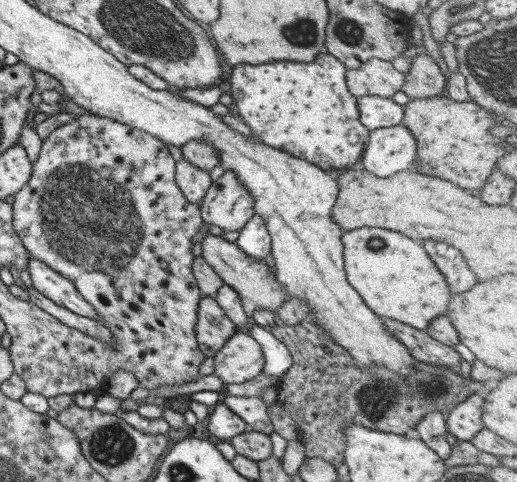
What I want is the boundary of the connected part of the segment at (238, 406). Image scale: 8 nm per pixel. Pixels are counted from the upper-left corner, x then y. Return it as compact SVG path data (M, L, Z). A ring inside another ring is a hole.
M222 394L220 402L227 406L233 414L239 416L239 419L246 423L248 430L266 435L274 431L265 404L259 396L245 397Z

